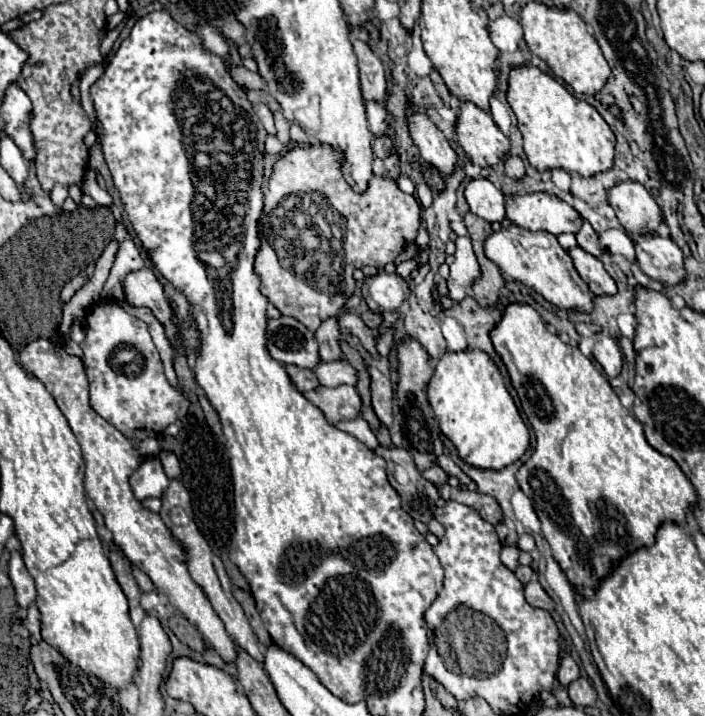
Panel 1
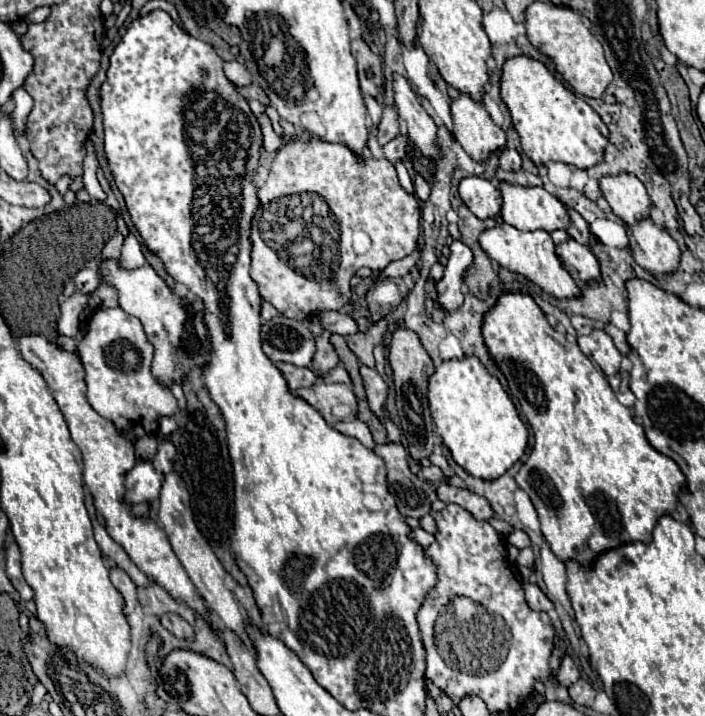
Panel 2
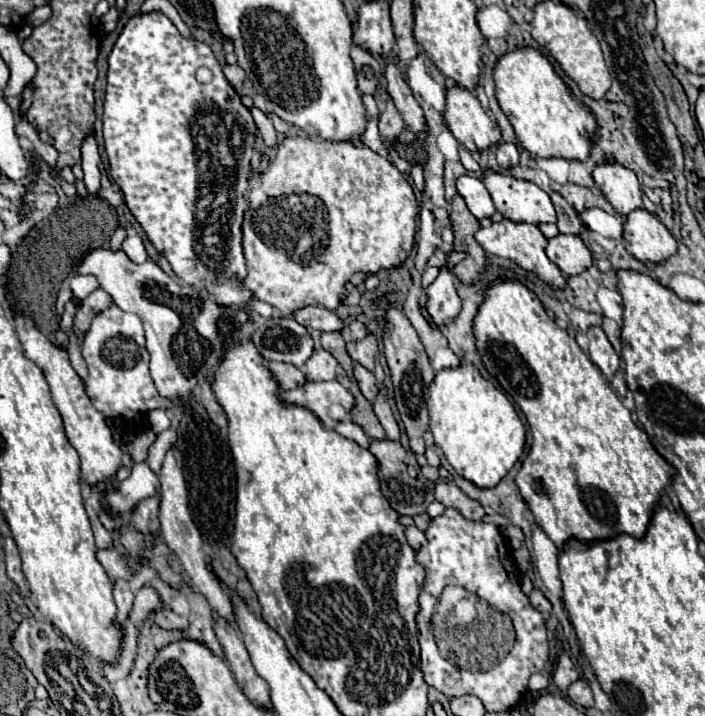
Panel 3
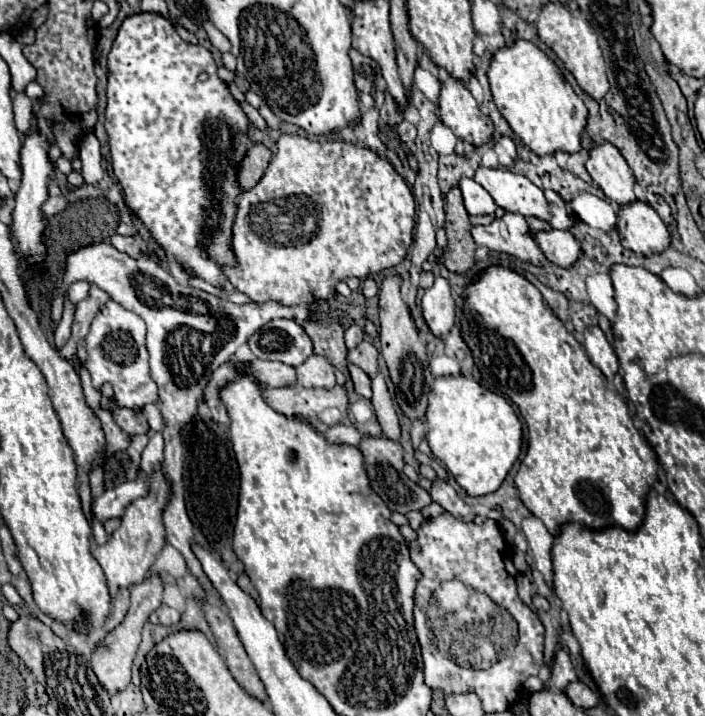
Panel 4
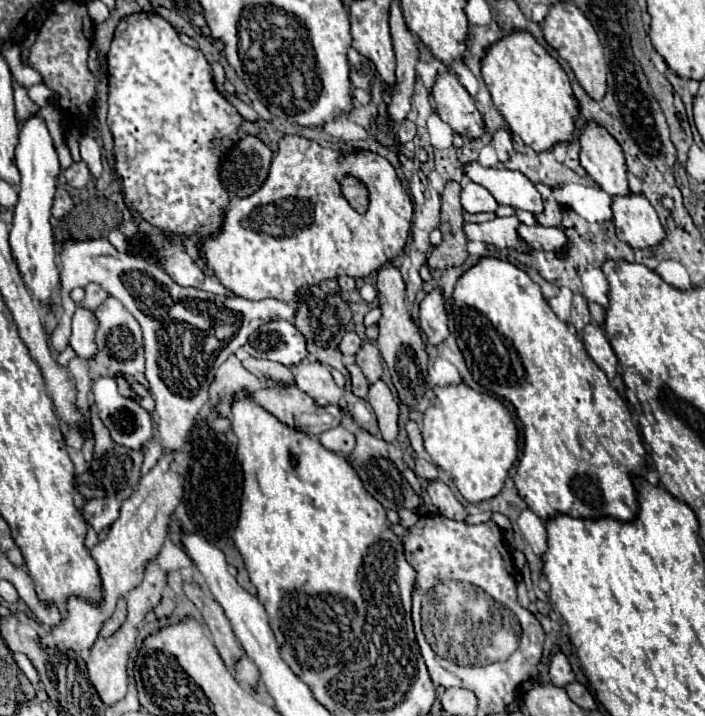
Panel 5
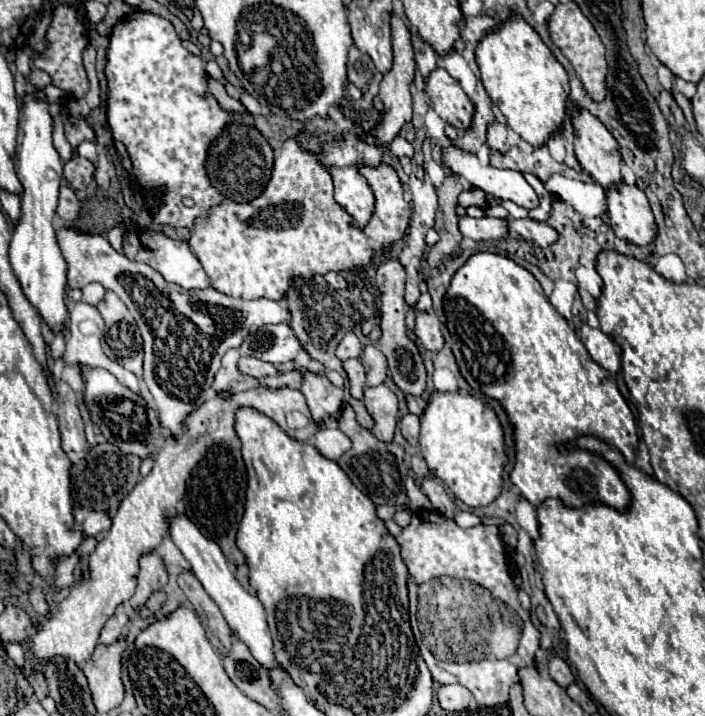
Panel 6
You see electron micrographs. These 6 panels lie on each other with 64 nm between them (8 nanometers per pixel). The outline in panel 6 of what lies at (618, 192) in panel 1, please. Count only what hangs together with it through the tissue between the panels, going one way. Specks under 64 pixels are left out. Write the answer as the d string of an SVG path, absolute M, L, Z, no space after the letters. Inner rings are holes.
M586 110L572 114L576 134L576 156L584 172L588 172L604 190L622 182L620 146L602 122Z

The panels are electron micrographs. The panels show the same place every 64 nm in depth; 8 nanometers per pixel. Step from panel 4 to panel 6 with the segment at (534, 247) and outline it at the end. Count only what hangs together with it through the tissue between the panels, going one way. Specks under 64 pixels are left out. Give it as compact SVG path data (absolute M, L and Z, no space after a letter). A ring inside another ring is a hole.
M460 218L460 232L464 238L472 240L502 240L508 238L508 220L506 218Z

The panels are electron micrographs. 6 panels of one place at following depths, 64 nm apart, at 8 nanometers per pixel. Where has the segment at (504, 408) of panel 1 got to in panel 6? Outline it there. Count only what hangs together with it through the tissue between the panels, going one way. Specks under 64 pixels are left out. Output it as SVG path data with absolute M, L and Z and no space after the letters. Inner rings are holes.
M432 392L432 400L426 406L424 414L420 416L420 450L426 464L436 472L450 492L460 498L470 508L490 504L502 490L502 472L508 462L506 444L504 444L504 430L494 412L494 408L478 396L462 394L462 392Z

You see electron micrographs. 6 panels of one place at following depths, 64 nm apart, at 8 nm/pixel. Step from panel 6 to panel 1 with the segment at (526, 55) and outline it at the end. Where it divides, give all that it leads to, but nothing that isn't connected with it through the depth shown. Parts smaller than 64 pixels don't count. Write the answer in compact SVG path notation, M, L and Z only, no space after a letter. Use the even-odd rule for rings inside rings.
M536 66L512 68L508 84L508 104L518 118L518 128L524 136L524 152L538 172L562 168L588 178L614 166L616 136L594 106L586 100L578 100L566 86L540 72Z

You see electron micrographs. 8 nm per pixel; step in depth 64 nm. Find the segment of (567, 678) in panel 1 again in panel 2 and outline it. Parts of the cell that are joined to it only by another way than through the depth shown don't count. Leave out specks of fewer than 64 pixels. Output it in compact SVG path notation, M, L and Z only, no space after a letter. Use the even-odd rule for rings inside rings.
M564 656L564 658L562 658L560 670L558 670L556 678L558 678L558 682L560 682L562 686L566 686L566 688L580 678L580 670L576 668L576 664L574 664L574 660L572 660L570 656Z

